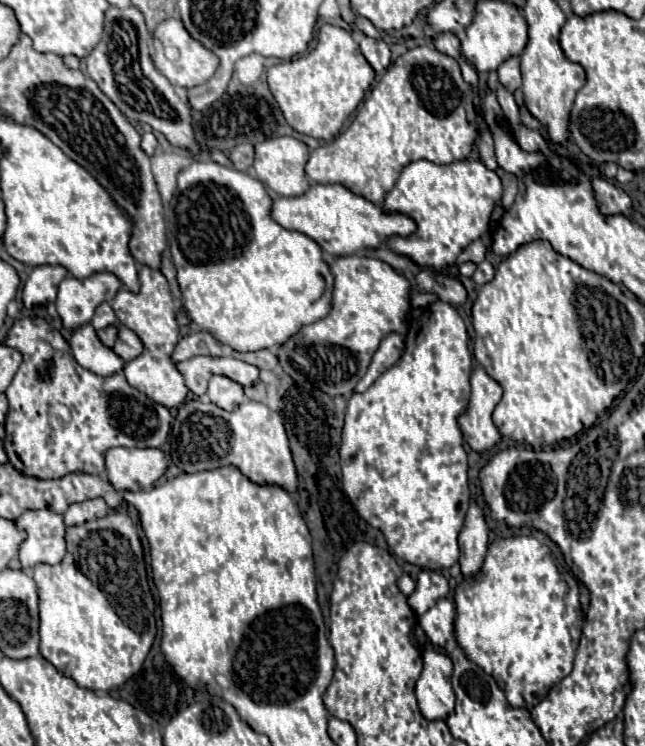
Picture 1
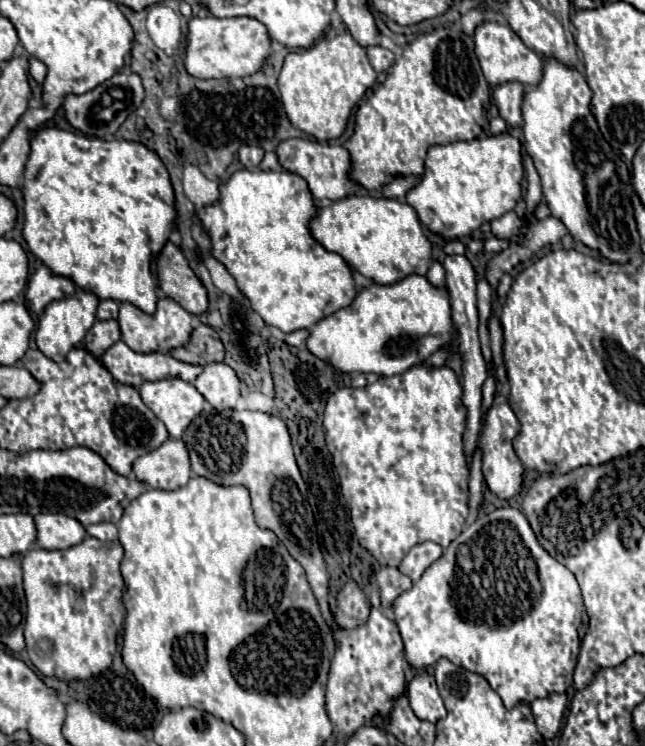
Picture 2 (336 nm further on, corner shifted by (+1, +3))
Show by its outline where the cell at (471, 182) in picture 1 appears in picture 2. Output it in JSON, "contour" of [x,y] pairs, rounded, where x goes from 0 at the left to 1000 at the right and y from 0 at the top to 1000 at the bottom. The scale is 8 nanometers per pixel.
{"contour":[[[771,180],[736,185],[727,190],[702,190],[702,193],[678,193],[668,196],[659,214],[656,241],[634,255],[631,273],[643,279],[650,295],[674,314],[687,319],[718,319],[733,308],[746,306],[752,298],[761,298],[783,284],[792,284],[805,265],[811,263],[811,212],[808,212],[808,190],[792,180]]]}

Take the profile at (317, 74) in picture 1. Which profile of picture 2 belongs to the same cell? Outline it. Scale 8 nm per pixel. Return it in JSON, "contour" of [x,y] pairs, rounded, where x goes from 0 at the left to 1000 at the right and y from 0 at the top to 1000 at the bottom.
{"contour":[[[510,38],[482,64],[442,75],[433,99],[433,121],[448,164],[488,182],[495,190],[510,190],[535,177],[544,147],[581,107],[584,97],[572,86],[566,64],[544,51],[538,38]]]}

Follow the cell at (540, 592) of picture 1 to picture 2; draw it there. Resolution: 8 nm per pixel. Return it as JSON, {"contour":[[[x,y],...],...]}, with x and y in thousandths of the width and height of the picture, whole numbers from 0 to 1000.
{"contour":[[[771,681],[746,694],[740,694],[733,702],[727,702],[715,718],[709,718],[699,732],[687,740],[687,745],[681,751],[674,751],[659,767],[656,772],[640,783],[637,791],[625,794],[622,799],[616,799],[616,804],[609,807],[609,831],[619,842],[619,850],[625,855],[625,866],[628,866],[628,885],[637,895],[653,898],[653,895],[665,895],[671,893],[681,882],[693,882],[696,887],[718,893],[727,901],[743,901],[758,917],[761,922],[777,933],[783,949],[795,949],[805,941],[817,941],[823,944],[829,936],[845,936],[854,928],[879,928],[879,922],[888,917],[888,898],[895,890],[895,879],[898,879],[898,850],[895,842],[901,836],[901,823],[904,823],[904,802],[901,802],[901,791],[898,783],[891,777],[891,772],[873,759],[867,756],[860,748],[854,748],[833,727],[817,694],[811,692],[808,684],[802,681]]]}

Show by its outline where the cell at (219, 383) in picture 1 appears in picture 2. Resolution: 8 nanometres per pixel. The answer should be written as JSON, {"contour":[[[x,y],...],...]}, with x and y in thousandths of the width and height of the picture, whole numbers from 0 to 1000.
{"contour":[[[346,485],[321,488],[305,504],[302,520],[333,550],[361,547],[371,534],[371,507]]]}

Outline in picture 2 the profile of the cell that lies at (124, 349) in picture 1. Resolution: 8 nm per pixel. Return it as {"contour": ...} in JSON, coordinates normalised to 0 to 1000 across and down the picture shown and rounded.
{"contour":[[[309,434],[299,448],[296,456],[274,469],[265,469],[265,477],[290,485],[290,488],[330,488],[330,485],[346,485],[346,458],[336,450],[336,445],[327,437]]]}

